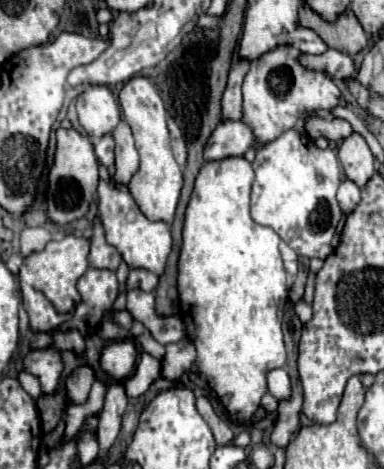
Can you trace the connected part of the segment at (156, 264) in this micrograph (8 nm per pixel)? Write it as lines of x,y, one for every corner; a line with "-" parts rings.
99,181
97,196
100,220
102,220
102,226
106,230
106,242
120,252
120,256
128,264
128,268
144,268
144,270
160,276
164,272
166,258
168,258
170,248
172,248
170,226
164,222
150,222
138,210
130,192
110,188
108,182

